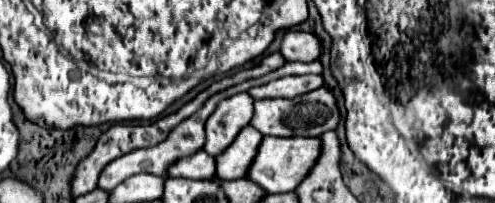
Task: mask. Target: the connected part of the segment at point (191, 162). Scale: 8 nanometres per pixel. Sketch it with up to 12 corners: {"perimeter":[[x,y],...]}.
{"perimeter":[[197,152],[169,168],[171,178],[213,178],[215,158]]}

